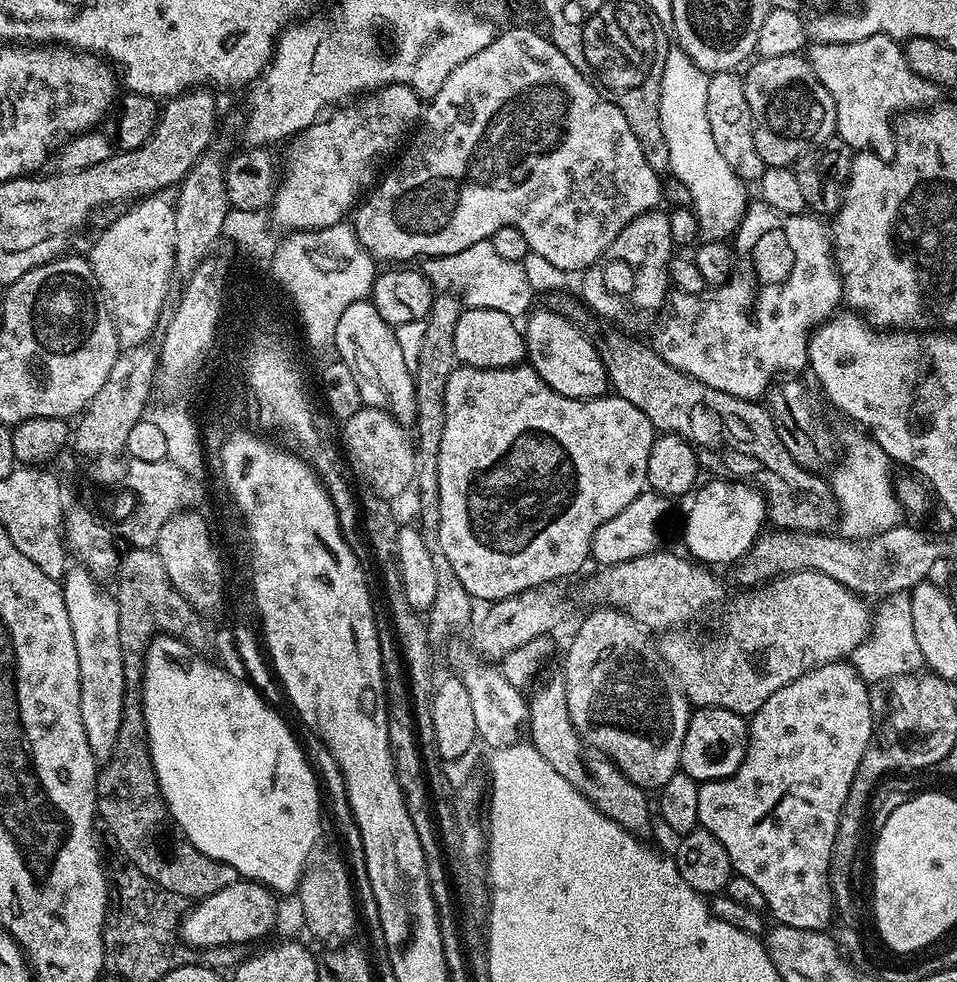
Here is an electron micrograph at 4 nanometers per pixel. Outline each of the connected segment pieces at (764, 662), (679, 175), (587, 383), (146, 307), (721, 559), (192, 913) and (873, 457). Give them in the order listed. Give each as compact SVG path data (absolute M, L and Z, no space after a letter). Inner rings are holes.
M789 572L786 576L741 592L744 593L728 608L728 633L725 636L712 636L709 640L703 640L700 636L691 636L688 630L669 630L659 637L658 651L663 656L664 663L668 665L672 675L680 683L680 689L684 691L684 697L688 699L689 705L696 708L725 708L739 716L751 717L752 713L757 712L762 706L762 702L766 702L766 698L770 698L770 694L774 694L774 690L782 690L782 686L794 682L802 674L806 674L818 666L835 664L851 657L852 651L859 648L870 633L870 608L864 605L867 603L856 593L851 592L849 588L842 586L842 582L834 582L834 578L830 578L824 572Z
M669 47L666 66L662 70L662 86L660 87L660 117L662 118L662 134L666 134L666 150L670 150L670 172L690 192L690 198L696 196L696 192L704 192L704 188L724 188L728 184L728 176L735 176L730 169L730 162L722 158L718 146L714 146L714 134L710 134L710 122L706 118L706 86L709 75L703 72L696 64L692 64L690 58L680 47ZM696 148L700 152L716 152L716 156L696 156Z
M538 308L527 317L528 325L524 324L522 328L530 367L540 375L542 382L546 382L546 386L566 398L594 400L605 395L610 388L609 373L599 347L595 343L592 345L583 336L584 332L559 311L547 312Z
M144 198L133 203L129 212L124 212L96 241L92 249L86 252L86 259L94 270L94 278L104 292L104 298L112 309L116 319L116 333L124 348L133 348L145 343L156 328L160 311L164 308L164 299L168 296L168 287L176 272L176 235L174 234L175 207L160 198Z
M723 478L709 480L704 489L701 487L691 497L688 521L684 524L684 544L688 547L687 555L693 561L705 566L732 566L751 550L752 543L765 527L768 501L761 490L750 484Z
M237 878L226 890L210 894L193 903L180 922L179 937L193 950L199 948L224 948L227 944L248 944L260 940L276 920L276 900L271 888L254 880Z
M860 434L845 450L844 461L837 466L836 473L830 476L830 485L839 508L838 532L843 539L867 540L881 531L885 522L901 519L902 505L896 499L893 488L892 468L894 469L893 461L889 460L887 454L876 445L876 441L867 435Z

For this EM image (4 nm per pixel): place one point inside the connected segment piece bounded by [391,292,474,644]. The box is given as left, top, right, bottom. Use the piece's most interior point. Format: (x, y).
(451, 611)

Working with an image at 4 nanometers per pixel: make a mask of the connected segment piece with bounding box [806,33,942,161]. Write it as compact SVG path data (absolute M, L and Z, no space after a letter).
M882 33L858 42L813 43L811 47L812 53L807 53L806 59L818 82L822 82L822 86L830 90L830 98L834 98L836 136L853 150L873 152L875 156L891 161L896 154L892 116L927 109L941 99L941 89L914 74L910 62L906 62L903 47Z

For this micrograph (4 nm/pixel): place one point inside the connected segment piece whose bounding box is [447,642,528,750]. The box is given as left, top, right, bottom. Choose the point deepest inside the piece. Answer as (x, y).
(500, 709)

